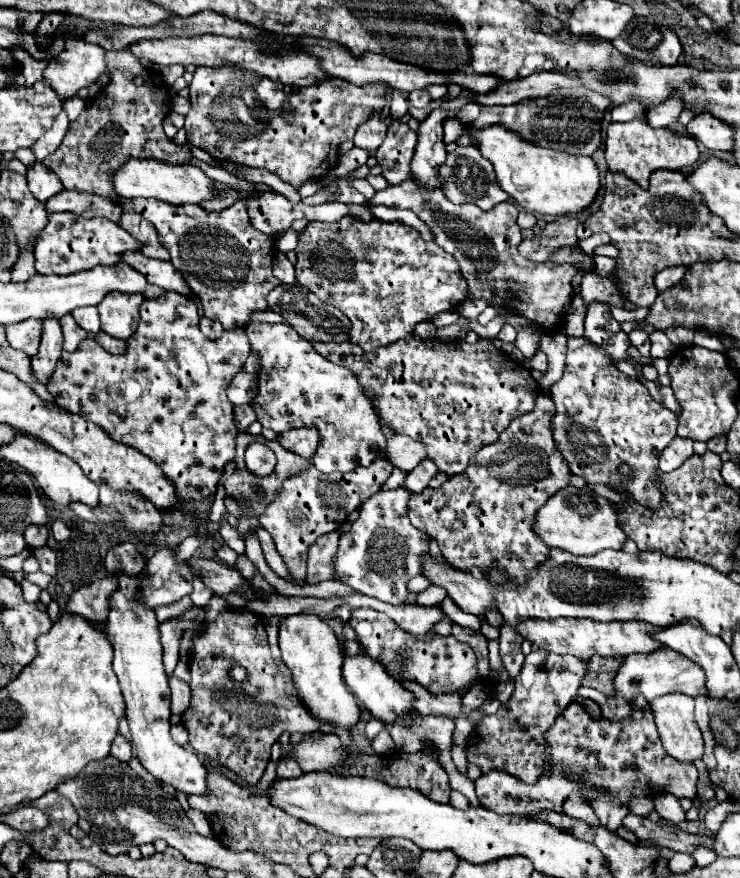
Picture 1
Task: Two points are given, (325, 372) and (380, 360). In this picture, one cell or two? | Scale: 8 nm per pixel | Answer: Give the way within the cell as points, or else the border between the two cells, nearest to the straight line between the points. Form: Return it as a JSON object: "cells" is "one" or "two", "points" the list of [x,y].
{"cells":"two","points":[[313,348],[317,354],[322,355],[329,362],[349,369],[366,392]]}

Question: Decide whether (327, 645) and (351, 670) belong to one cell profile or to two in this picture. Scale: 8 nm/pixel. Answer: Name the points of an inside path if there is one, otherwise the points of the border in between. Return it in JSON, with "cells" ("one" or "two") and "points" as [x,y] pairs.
{"cells":"two","points":[[345,655],[344,662],[341,664],[342,679],[344,679],[345,686],[348,686],[348,689],[356,696],[358,703],[361,705],[361,708]]}

